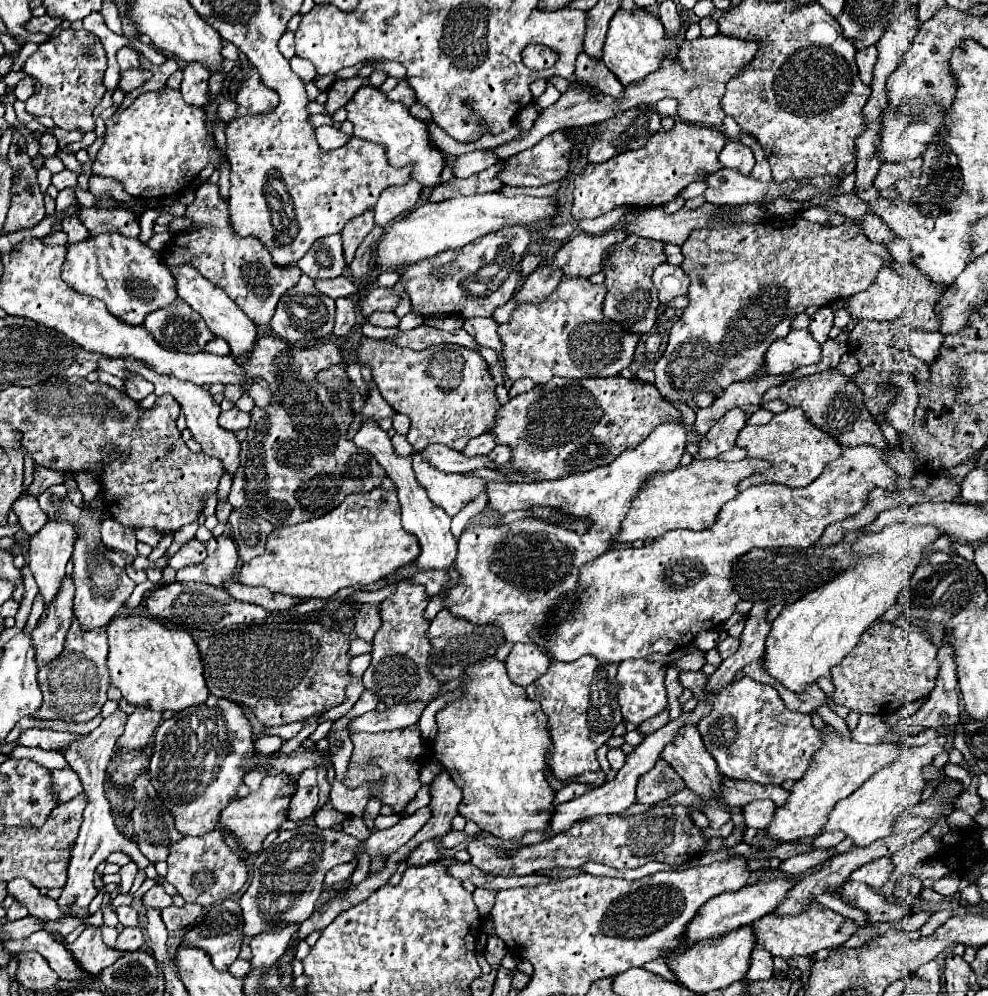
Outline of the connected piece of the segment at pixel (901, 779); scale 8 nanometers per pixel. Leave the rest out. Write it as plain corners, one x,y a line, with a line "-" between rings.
934,738
924,746
908,746
908,750
900,756
898,762
880,768
870,780
866,780
856,792
852,792
848,798
840,800
834,810
828,816
828,822
824,824
824,832
840,830
854,842
854,846
864,848
872,842
886,838
892,834
892,826
906,812
906,808
912,808
920,802
920,794
924,790
924,778
920,776
920,768
930,764
936,754
944,750
946,738

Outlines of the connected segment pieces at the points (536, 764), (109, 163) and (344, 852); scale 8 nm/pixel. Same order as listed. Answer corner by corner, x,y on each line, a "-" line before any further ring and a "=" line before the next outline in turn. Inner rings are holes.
486,658
464,670
468,682
464,684
464,696
452,702
448,708
436,714
438,734
434,740
434,756
450,770
456,784
462,788
464,798
458,814
476,822
484,832
490,832
502,840
520,842
528,832
550,832
550,820
554,816
556,792
548,782
548,756
552,748
548,718
538,702
530,702
522,686
516,686
506,672
504,662
=
164,86
162,90
152,90
140,94
130,108
120,114
120,120
106,120
106,140
96,154
92,164
92,172
100,176
112,176
124,184
124,188
134,198
164,198
168,194
182,192
198,174
200,170
212,162
214,166
220,164
220,152
208,144
206,138
206,114
202,108
190,106
182,100
180,92
174,88
=
314,822
302,824
298,830
282,830
272,846
262,850
256,858
252,882
240,898
244,936
254,938
262,932
302,924
316,908
324,874
338,864
350,862
358,844
360,842
346,832
322,830

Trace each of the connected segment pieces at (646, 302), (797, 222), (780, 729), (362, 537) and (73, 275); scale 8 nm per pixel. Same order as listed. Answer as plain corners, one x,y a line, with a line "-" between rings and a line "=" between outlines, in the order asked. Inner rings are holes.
628,234
624,242
616,244
602,266
602,272
606,276
604,286
608,288
604,308
602,308
604,316
620,324
626,332
640,334
640,336
648,334
654,328
656,308
660,306
658,292
652,284
652,272
658,264
664,264
664,262
666,262
666,252
664,252
664,242
660,240
=
798,214
794,218
788,218
788,220
780,220
780,222
758,222
754,226
748,226
748,224
716,224
714,228
704,228
704,230
694,230
690,232
688,240
684,242
682,246
682,254
684,254
684,262
682,262
682,270
690,276
690,292
688,292
688,298
690,298
690,304
688,308
684,310
684,314
678,318
678,322
672,324
670,328
670,336
668,336
668,346
664,350
664,354
660,356
660,360
654,364
654,372
656,372
656,388
660,390
660,394
668,400
668,402
684,402
684,404
690,404
700,392
710,392
710,394
718,394
720,388
726,390
732,382
736,380
750,380
752,376
756,376
756,372
762,370
764,366
764,356
766,356
766,350
768,346
778,340
778,338
784,338
788,332
790,332
790,322
800,314
804,312
808,306
828,306
840,298
850,298
858,292
864,292
870,284
874,284
876,276
878,276
878,270
882,266
890,266
892,262
892,256
888,252
886,246
880,246
880,244
874,244
870,242
862,232
860,228
856,226
848,226
848,224
840,224
840,226
824,226
824,224
814,224
814,222
808,222
804,218
800,218
-
686,244
694,250
686,250
=
744,676
742,680
736,680
724,688
720,694
706,694
706,698
714,702
714,710
710,716
706,716
706,720
700,720
698,730
706,748
710,748
710,754
718,762
722,776
730,780
746,780
758,784
784,784
786,780
800,780
814,762
814,754
822,748
822,734
812,726
810,716
790,712
778,696
776,688
768,684
760,684
=
386,476
382,484
370,492
350,494
332,512
286,528
276,528
266,540
266,552
248,564
242,564
238,572
238,582
246,586
266,586
268,590
278,590
294,598
330,598
340,588
364,588
380,578
390,576
402,566
412,564
420,556
420,544
414,534
406,532
400,524
398,490
=
116,232
88,238
82,244
70,244
62,278
80,294
98,300
104,298
102,302
108,306
110,314
130,326
144,324
150,312
166,308
178,298
176,280
162,264
160,254
150,250
138,238
118,236

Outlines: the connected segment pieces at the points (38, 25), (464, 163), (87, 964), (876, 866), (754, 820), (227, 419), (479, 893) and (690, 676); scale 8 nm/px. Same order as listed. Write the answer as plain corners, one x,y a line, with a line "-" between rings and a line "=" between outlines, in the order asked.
40,16
40,18
34,18
30,20
30,30
32,32
44,32
44,34
50,34
56,26
62,24
62,18
54,18
54,16
=
486,148
486,150
474,150
470,154
464,154
456,160
454,164
454,174
458,178
468,178
472,174
478,174
490,166
494,166
498,162
498,154
492,150
492,148
=
88,924
86,930
80,934
80,938
74,944
66,944
72,952
78,964
82,964
84,972
98,974
102,968
114,964
118,958
118,952
108,948
102,940
102,928
=
878,858
870,864
864,864
860,868
856,868
850,878
856,880
856,882
864,882
864,884
870,884
872,888
882,888
890,876
894,872
894,862
890,858
=
756,800
754,804
744,806
744,818
746,826
756,830
766,830
774,818
776,806
770,800
=
232,408
232,410
220,414
220,422
218,422
218,424
220,424
222,428
226,428
226,430
236,432
236,430
240,430
240,428
248,428
248,424
250,424
250,414
240,412
238,408
=
476,888
473,892
473,900
478,908
482,917
487,917
495,903
497,892
495,890
=
680,672
680,682
684,688
690,688
694,692
694,698
702,698
704,696
704,684
706,684
708,676
702,672

